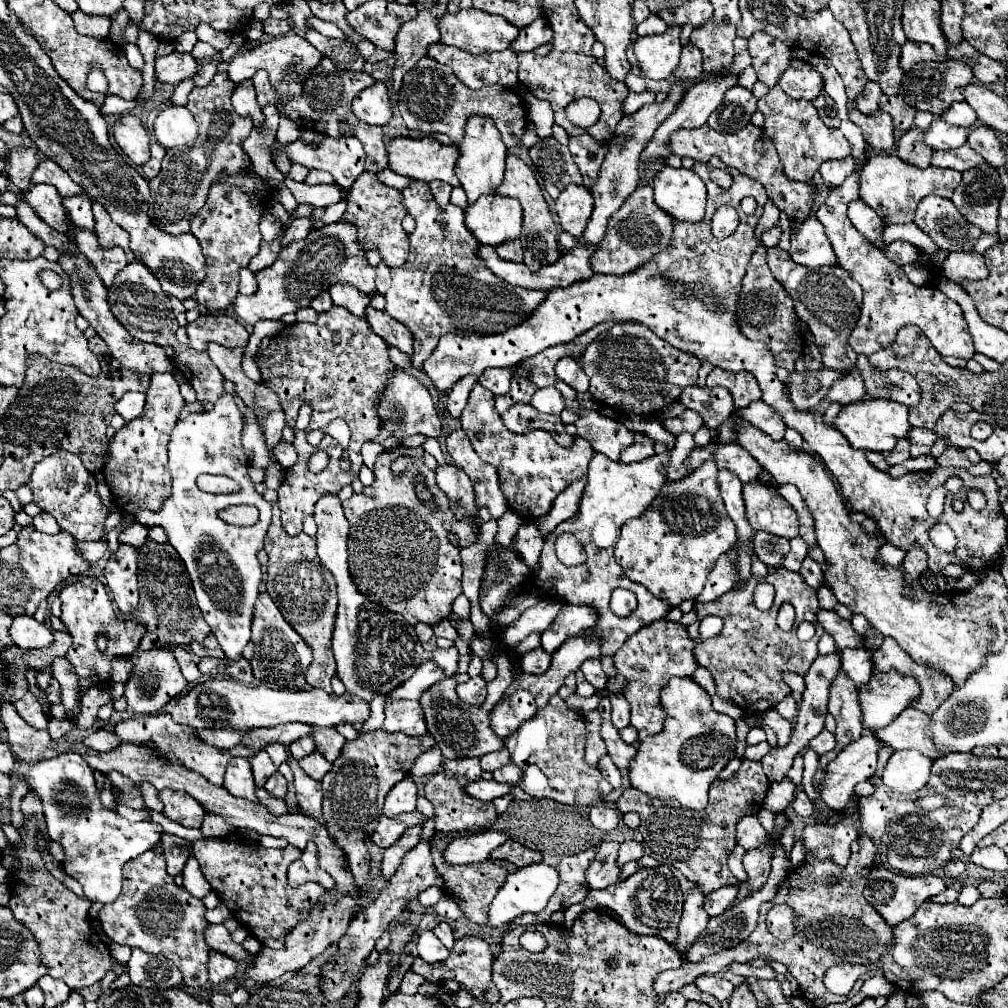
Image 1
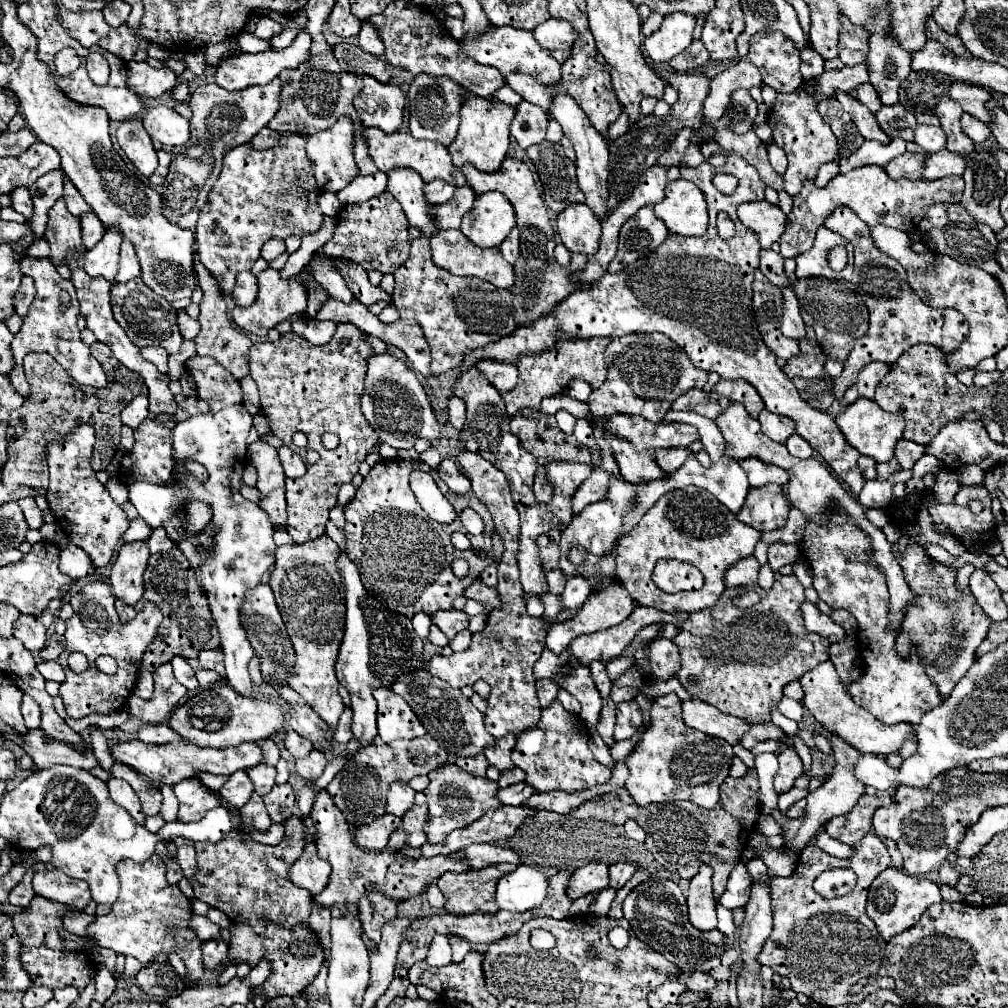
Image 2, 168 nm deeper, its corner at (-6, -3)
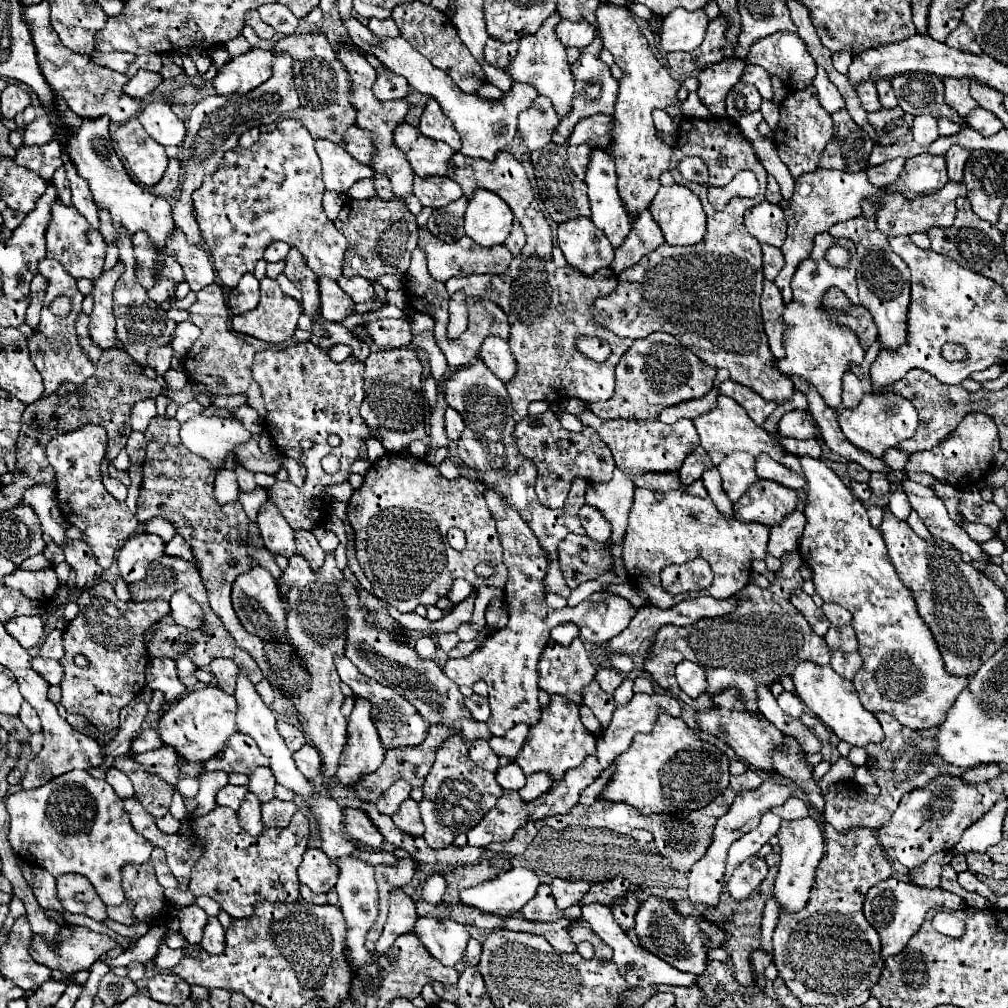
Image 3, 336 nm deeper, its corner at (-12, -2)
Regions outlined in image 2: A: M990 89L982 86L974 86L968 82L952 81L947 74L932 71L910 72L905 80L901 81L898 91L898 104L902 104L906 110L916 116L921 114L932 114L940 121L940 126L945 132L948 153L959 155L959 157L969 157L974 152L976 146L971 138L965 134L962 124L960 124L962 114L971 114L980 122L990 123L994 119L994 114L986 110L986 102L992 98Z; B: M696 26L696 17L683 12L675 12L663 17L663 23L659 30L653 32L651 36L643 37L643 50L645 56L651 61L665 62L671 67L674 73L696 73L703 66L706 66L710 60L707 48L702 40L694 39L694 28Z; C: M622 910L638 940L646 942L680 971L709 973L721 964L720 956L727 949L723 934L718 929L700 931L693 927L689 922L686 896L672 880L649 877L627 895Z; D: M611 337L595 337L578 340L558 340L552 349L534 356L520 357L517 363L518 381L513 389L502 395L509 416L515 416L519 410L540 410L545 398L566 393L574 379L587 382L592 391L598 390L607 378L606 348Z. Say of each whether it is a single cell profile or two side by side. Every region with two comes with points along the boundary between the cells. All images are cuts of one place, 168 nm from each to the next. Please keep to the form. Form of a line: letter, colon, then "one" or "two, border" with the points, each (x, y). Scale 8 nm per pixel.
A: two, border (952, 81), (948, 95), (964, 112)
B: two, border (693, 38), (686, 47), (667, 62)
C: one
D: one

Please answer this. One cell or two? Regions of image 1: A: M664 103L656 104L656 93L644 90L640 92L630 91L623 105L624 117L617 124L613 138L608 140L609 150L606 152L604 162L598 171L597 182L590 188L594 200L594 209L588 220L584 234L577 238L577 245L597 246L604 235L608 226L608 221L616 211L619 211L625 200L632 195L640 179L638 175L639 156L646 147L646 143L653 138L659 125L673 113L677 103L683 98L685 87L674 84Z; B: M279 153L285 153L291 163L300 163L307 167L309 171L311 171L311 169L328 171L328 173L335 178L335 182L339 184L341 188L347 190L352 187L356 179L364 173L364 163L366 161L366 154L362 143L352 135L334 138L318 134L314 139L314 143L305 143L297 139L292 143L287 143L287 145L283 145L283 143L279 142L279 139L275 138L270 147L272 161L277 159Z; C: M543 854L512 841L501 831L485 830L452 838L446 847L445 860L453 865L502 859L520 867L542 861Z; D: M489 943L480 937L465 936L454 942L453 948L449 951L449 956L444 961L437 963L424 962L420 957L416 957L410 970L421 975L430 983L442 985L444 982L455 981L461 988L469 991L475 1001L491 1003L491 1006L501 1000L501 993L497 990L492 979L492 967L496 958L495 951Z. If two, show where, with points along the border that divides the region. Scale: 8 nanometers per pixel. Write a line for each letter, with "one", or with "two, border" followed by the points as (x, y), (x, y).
A: two, border (655, 102), (643, 104), (635, 112), (624, 115)
B: one
C: two, border (511, 840), (507, 840), (498, 846), (489, 855), (490, 858)
D: one

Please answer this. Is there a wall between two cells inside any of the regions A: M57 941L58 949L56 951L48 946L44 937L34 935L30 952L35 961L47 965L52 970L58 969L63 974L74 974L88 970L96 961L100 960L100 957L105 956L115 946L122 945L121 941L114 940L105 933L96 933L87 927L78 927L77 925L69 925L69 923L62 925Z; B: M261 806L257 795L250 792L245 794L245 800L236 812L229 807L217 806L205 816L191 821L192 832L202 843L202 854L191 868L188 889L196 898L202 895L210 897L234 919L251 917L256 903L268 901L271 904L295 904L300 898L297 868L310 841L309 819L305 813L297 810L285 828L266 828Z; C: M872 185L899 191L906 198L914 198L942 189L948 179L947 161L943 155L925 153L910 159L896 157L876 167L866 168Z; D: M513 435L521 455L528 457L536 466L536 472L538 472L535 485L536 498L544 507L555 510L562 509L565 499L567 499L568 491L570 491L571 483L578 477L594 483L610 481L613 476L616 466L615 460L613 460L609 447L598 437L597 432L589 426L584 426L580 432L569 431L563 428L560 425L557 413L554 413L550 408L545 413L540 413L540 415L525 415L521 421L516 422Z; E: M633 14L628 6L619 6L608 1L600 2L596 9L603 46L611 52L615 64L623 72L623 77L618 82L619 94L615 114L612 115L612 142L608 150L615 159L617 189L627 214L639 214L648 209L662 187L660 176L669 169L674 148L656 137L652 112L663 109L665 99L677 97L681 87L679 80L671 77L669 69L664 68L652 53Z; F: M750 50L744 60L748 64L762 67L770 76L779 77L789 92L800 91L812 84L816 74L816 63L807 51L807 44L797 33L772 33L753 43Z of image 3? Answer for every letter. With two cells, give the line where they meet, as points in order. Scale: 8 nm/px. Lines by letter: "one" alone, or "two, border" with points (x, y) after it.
A: one
B: two, border (236, 812), (237, 821), (253, 836), (258, 837), (266, 828)
C: two, border (906, 160), (899, 176), (889, 188)
D: one
E: one
F: one

